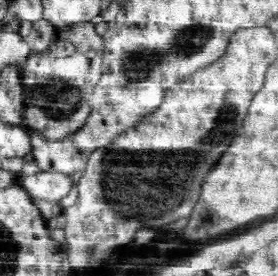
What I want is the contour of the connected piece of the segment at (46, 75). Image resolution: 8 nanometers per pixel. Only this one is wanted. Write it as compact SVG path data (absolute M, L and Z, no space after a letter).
M84 22L78 23L68 29L57 30L54 40L51 42L48 51L40 55L29 55L28 61L20 66L22 72L22 83L24 84L25 105L40 107L46 117L56 119L56 121L68 121L70 127L66 139L72 139L74 135L74 119L88 119L92 111L93 92L96 91L97 83L100 83L102 77L102 59L104 57L104 36L98 33L96 23Z

